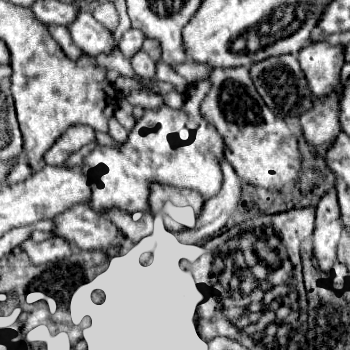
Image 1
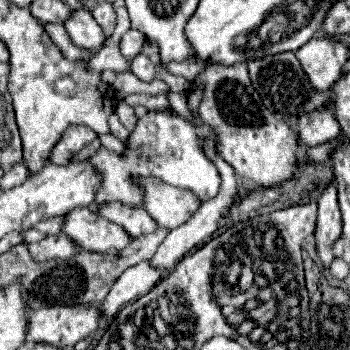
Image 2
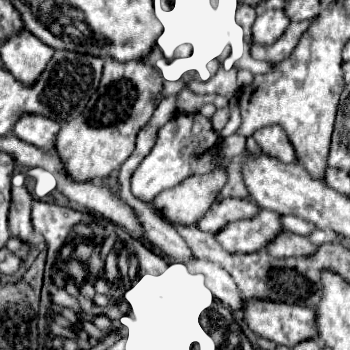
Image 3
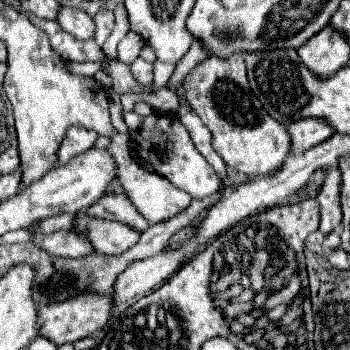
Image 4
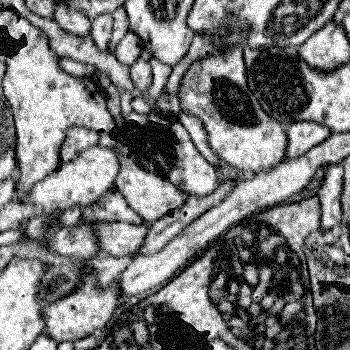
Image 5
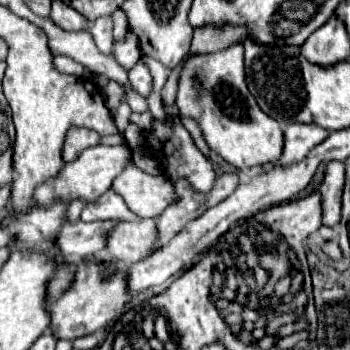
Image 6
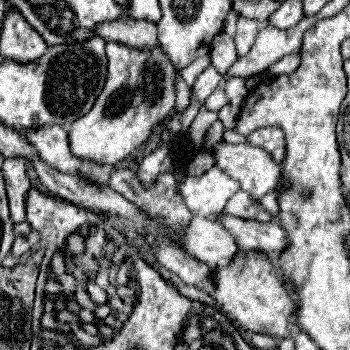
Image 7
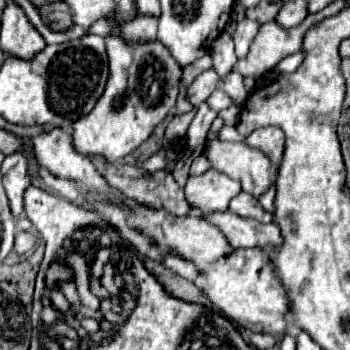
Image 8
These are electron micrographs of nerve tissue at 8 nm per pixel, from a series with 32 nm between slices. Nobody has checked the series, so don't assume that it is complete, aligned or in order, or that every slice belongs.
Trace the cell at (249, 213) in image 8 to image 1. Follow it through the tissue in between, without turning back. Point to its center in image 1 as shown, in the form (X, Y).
(136, 227)

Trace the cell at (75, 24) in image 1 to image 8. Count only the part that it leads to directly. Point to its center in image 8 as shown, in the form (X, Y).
(294, 12)

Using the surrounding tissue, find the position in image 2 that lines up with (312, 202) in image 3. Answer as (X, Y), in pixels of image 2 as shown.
(37, 202)

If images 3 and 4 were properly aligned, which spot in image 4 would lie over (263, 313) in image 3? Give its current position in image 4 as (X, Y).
(86, 313)

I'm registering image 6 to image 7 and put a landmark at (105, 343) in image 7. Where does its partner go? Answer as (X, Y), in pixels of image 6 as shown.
(244, 343)

